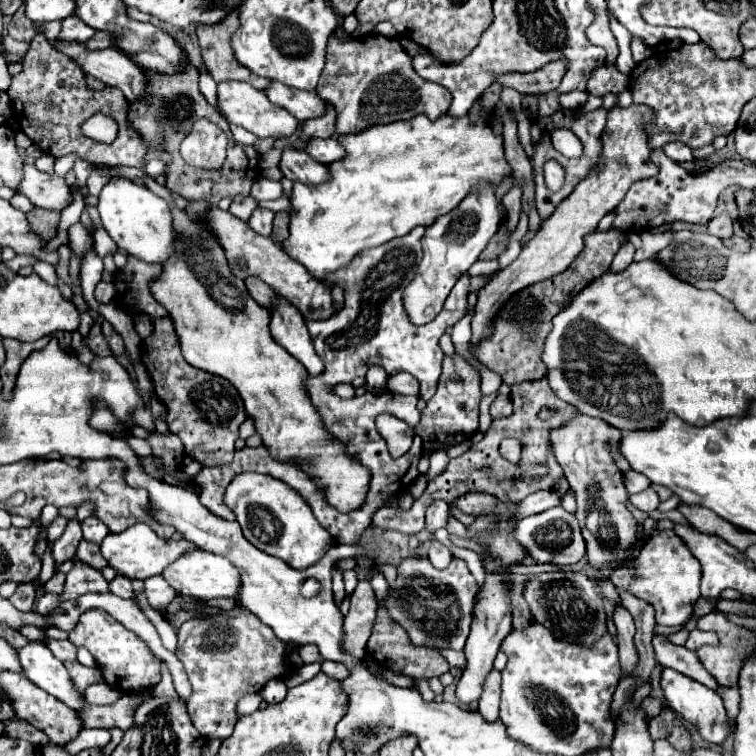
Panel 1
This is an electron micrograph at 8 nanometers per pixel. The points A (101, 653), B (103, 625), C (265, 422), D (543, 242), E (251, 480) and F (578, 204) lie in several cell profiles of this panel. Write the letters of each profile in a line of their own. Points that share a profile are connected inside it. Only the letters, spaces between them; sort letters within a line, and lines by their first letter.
A B
C
D F
E

